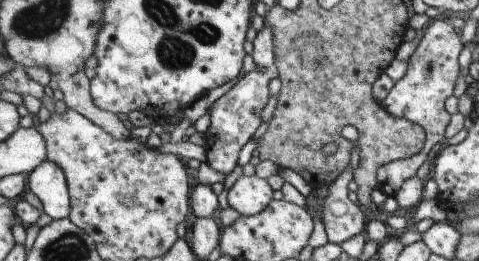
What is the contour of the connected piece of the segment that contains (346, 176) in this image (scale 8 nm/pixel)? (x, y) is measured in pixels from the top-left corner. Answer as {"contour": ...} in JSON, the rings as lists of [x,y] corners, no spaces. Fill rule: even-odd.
{"contour":[[[348,166],[329,186],[322,210],[322,223],[329,243],[340,245],[365,233],[365,216],[358,205],[348,198],[348,185],[354,180],[354,174],[355,171]]]}

